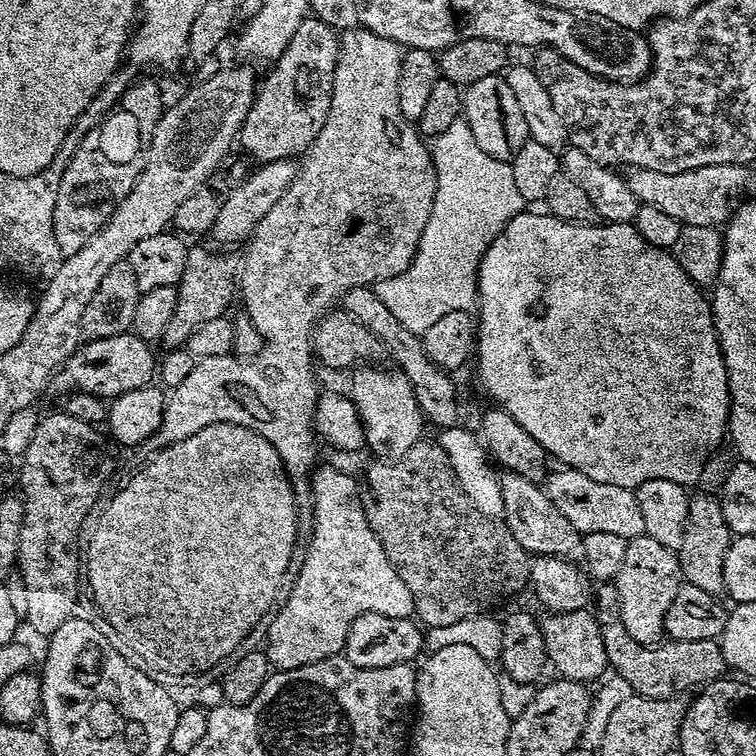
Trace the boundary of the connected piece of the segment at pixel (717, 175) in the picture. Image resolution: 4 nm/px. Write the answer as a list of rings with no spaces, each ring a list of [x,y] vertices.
[[[719,164],[718,166],[698,166],[698,170],[682,170],[682,174],[661,174],[659,170],[646,170],[645,168],[634,168],[627,173],[626,179],[630,190],[634,190],[634,198],[638,198],[641,204],[646,206],[655,206],[658,210],[664,211],[666,214],[670,214],[670,218],[674,218],[681,226],[689,224],[690,226],[710,226],[711,228],[720,228],[721,226],[727,225],[728,221],[731,220],[734,211],[734,203],[732,199],[735,198],[736,192],[740,192],[748,183],[752,180],[751,167],[743,164]]]

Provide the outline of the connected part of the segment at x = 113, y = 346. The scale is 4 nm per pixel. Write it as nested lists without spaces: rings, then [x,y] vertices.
[[[131,331],[114,338],[98,338],[81,343],[68,361],[52,378],[51,391],[71,394],[85,392],[91,396],[111,398],[121,396],[126,390],[149,387],[158,372],[158,356],[152,353],[153,345]]]

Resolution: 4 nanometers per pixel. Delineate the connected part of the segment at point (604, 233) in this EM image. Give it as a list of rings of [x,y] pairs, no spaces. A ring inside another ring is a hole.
[[[525,210],[519,212],[501,230],[498,238],[494,238],[494,242],[490,242],[478,270],[476,298],[478,301],[478,323],[476,326],[476,347],[474,349],[476,380],[480,383],[481,390],[492,399],[491,403],[495,407],[501,408],[506,414],[510,414],[510,418],[514,418],[514,422],[518,422],[518,426],[522,426],[522,430],[526,430],[526,434],[531,434],[553,461],[560,460],[556,462],[586,474],[586,478],[594,478],[594,482],[610,482],[610,486],[622,486],[633,490],[642,482],[650,482],[650,478],[666,478],[666,482],[678,482],[685,486],[693,486],[692,484],[699,482],[700,475],[704,472],[704,463],[711,458],[712,451],[720,444],[720,439],[725,439],[728,431],[728,409],[732,407],[732,399],[728,393],[728,371],[722,358],[722,350],[714,326],[709,297],[692,281],[690,274],[686,274],[686,270],[682,270],[682,266],[678,266],[678,262],[672,257],[671,251],[658,246],[650,246],[650,242],[646,242],[646,238],[642,238],[642,234],[638,234],[635,223],[632,222],[627,224],[609,224],[607,222],[571,224],[565,220],[559,220],[557,216],[553,216],[544,210],[541,210],[541,212]]]

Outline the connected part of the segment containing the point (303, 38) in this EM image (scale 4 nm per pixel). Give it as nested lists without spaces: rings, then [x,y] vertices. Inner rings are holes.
[[[306,18],[294,30],[294,38],[282,50],[279,58],[267,69],[268,77],[259,81],[256,97],[246,114],[246,122],[240,128],[239,147],[244,147],[260,164],[269,164],[275,160],[291,160],[303,157],[308,147],[318,138],[318,130],[330,114],[330,98],[334,86],[334,66],[340,53],[340,37],[337,29],[315,18]]]

